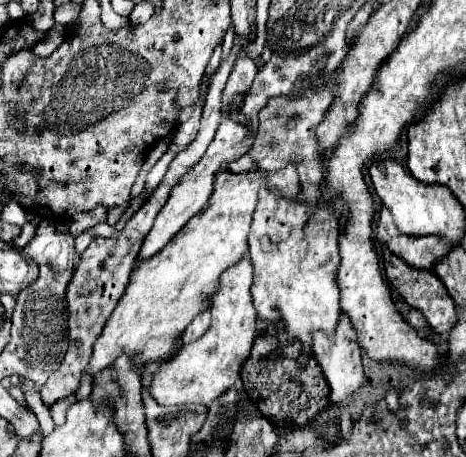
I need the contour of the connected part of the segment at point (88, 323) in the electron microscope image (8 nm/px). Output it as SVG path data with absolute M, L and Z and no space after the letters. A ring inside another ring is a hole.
M235 44L231 54L215 70L211 86L209 86L209 92L207 92L207 98L205 98L205 106L203 106L203 116L201 116L201 126L199 126L197 138L187 148L183 148L183 152L179 152L179 156L175 156L175 160L171 162L171 168L167 170L165 178L161 180L159 188L155 188L155 192L147 198L147 202L133 214L131 220L127 220L127 224L125 224L125 228L121 232L113 234L111 238L93 238L89 248L79 256L77 268L75 268L73 278L71 278L69 288L67 288L67 302L69 302L69 308L67 308L69 310L69 350L67 350L61 366L39 388L45 406L51 406L55 400L65 398L65 396L73 394L79 388L79 378L81 378L83 370L87 368L87 364L91 360L93 342L99 338L107 318L111 316L113 308L117 306L119 298L125 292L125 286L129 282L129 274L131 274L131 270L135 266L135 260L139 256L141 244L143 244L145 236L149 234L149 230L153 226L153 220L157 218L159 210L167 202L167 198L169 198L173 186L179 182L181 174L189 172L199 162L199 158L207 150L209 142L213 140L213 136L215 136L215 132L217 132L217 128L219 128L219 124L223 120L223 114L219 112L219 108L221 108L221 90L223 90L223 86L227 82L227 76L229 76L231 66L233 66L233 62L237 58L237 52L239 52L239 48Z

